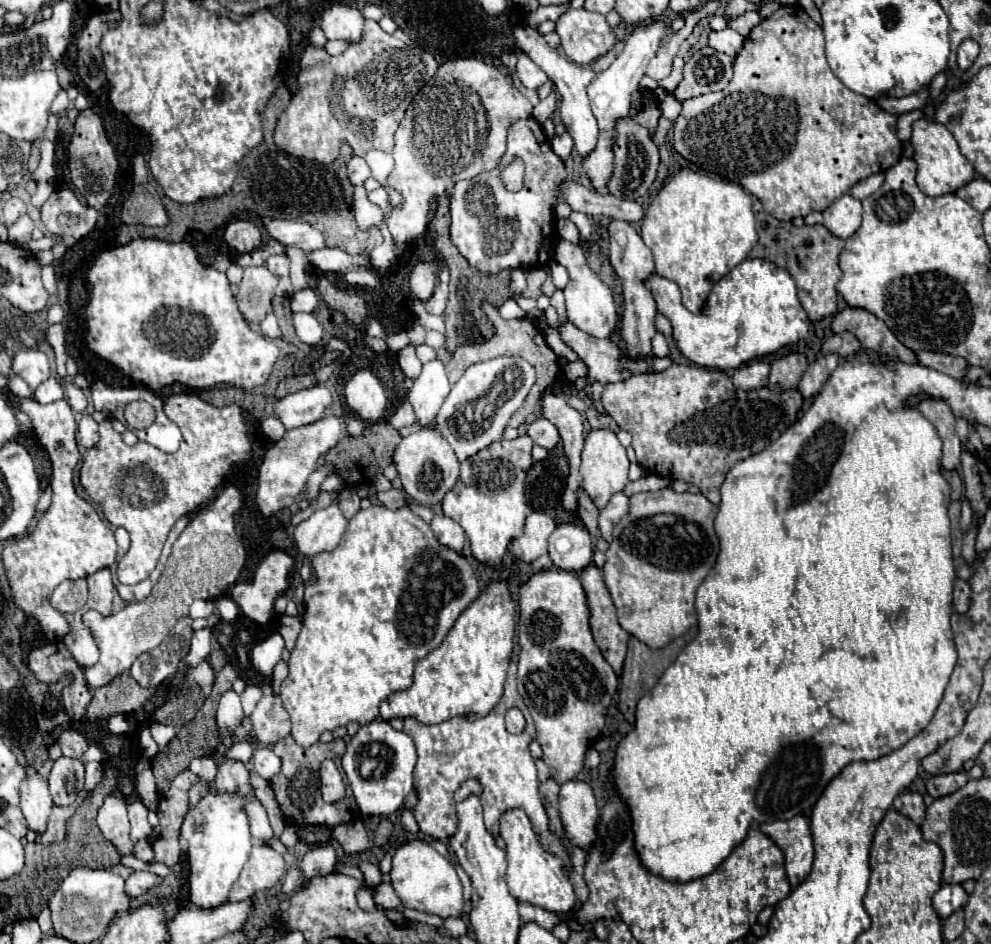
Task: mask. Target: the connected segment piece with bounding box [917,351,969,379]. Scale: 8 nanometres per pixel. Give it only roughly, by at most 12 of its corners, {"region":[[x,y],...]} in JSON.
{"region":[[919,351],[921,365],[965,377],[969,363],[961,357]]}

